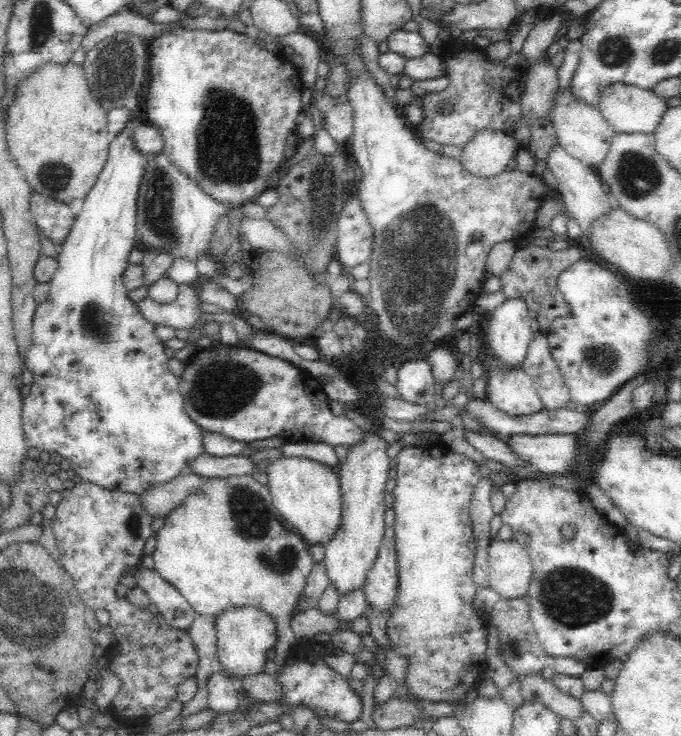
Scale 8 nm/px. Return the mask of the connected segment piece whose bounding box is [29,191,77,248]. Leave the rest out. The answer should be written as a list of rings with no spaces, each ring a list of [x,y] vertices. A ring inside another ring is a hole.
[[[36,191],[31,192],[29,205],[37,227],[58,248],[58,244],[67,239],[77,214],[72,212],[68,203],[50,199]]]

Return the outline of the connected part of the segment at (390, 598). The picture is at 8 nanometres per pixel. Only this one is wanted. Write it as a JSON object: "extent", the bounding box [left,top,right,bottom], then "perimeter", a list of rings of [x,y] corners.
{"extent":[364,527,398,614],"perimeter":[[[385,527],[375,563],[368,570],[364,592],[366,604],[390,614],[398,590],[395,527]]]}

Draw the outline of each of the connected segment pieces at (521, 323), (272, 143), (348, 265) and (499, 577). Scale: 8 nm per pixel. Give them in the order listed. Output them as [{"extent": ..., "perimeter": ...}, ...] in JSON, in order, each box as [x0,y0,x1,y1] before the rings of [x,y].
[{"extent":[484,298,534,366],"perimeter":[[[508,298],[490,312],[484,341],[499,366],[522,366],[534,335],[525,300]]]},{"extent":[142,28,306,207],"perimeter":[[[172,28],[172,30],[168,30],[168,32],[162,32],[162,34],[158,34],[156,38],[149,40],[147,45],[149,47],[149,59],[147,60],[148,77],[146,82],[146,98],[142,99],[144,106],[142,108],[142,114],[146,122],[157,126],[163,134],[163,151],[166,153],[166,155],[168,155],[168,159],[170,159],[172,163],[176,164],[180,171],[186,172],[186,175],[190,176],[190,179],[192,179],[192,181],[194,181],[194,183],[196,183],[196,185],[198,185],[204,191],[204,193],[210,195],[214,200],[222,204],[226,204],[228,202],[229,204],[232,204],[232,206],[237,205],[240,207],[244,202],[250,202],[250,200],[256,198],[256,196],[258,196],[262,191],[268,188],[266,179],[269,176],[275,175],[275,173],[279,169],[280,162],[282,162],[286,155],[286,136],[288,136],[289,133],[295,131],[297,126],[296,118],[303,110],[302,93],[305,92],[306,85],[302,80],[302,75],[300,74],[299,69],[296,68],[296,66],[292,65],[292,63],[288,62],[288,58],[285,56],[282,49],[277,49],[277,51],[270,52],[270,50],[266,49],[266,47],[261,48],[260,45],[254,43],[254,38],[250,37],[248,34],[238,34],[236,32],[232,32],[232,30],[187,30],[186,28]]]},{"extent":[335,197,374,273],"perimeter":[[[358,197],[347,201],[338,218],[335,258],[349,273],[357,264],[368,263],[372,254],[374,228],[368,222]]]},{"extent":[488,540,533,598],"perimeter":[[[496,540],[488,548],[489,588],[501,598],[523,597],[529,590],[533,566],[528,552],[514,540]]]}]

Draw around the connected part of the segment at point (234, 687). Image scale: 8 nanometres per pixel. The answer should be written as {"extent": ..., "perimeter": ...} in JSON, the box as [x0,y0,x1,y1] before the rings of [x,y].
{"extent":[207,669,242,714],"perimeter":[[[214,669],[208,678],[207,709],[224,714],[238,708],[242,689],[236,681],[226,677],[224,672]]]}

